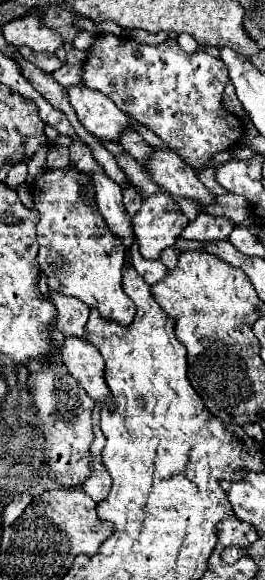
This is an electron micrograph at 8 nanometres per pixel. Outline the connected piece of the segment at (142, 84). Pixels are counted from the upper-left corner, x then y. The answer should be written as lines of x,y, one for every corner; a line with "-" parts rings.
97,34
85,58
87,60
81,68
81,84
109,96
123,112
131,114
139,124
147,126
157,136
161,136
195,170
203,170
213,154
235,148
237,142
243,138
241,120
235,114
227,112
221,104
223,88
229,80
227,66
221,58
213,58
211,54
201,50
187,54
173,40
165,40
157,46
147,46
115,34

